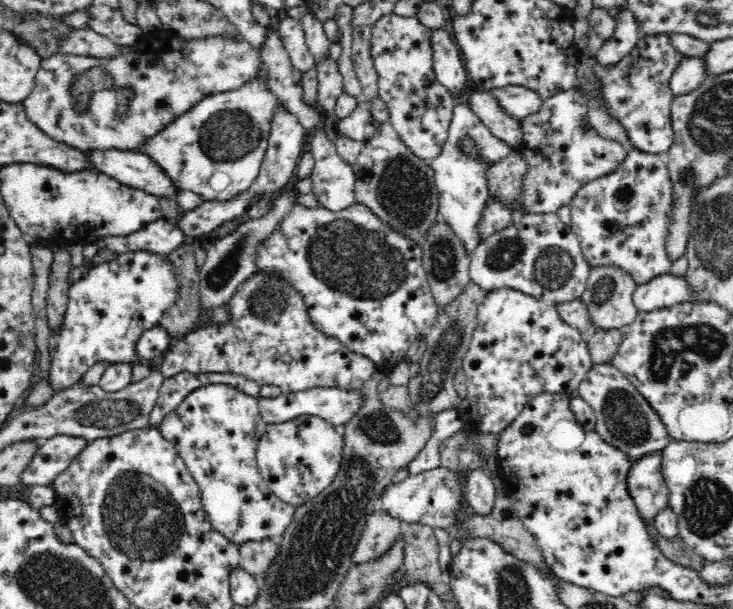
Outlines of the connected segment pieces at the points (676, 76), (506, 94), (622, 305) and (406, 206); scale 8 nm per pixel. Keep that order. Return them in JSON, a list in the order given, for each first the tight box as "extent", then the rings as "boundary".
[{"extent":[669,56,704,98],"boundary":[[[684,56],[671,76],[669,85],[675,98],[678,98],[694,92],[704,79],[704,58]]]},{"extent":[488,86,543,120],"boundary":[[[505,86],[488,93],[511,118],[516,120],[539,112],[543,102],[538,93],[522,86]]]},{"extent":[580,264,638,329],"boundary":[[[613,264],[591,267],[587,289],[582,293],[580,299],[589,310],[593,326],[596,329],[621,329],[628,324],[632,324],[634,318],[638,316],[638,309],[636,309],[632,302],[632,294],[636,287],[636,281],[632,278],[629,270],[623,270],[623,268]]]},{"extent":[351,123,439,243],"boundary":[[[379,123],[375,135],[364,145],[351,165],[356,203],[370,208],[380,220],[419,243],[439,212],[435,176],[426,159],[416,156],[388,123]]]}]

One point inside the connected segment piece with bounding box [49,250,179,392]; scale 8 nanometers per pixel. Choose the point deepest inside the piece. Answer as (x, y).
(109, 308)

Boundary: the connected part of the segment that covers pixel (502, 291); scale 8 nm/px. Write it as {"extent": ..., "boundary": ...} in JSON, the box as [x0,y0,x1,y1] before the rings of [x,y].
{"extent":[455,286,593,434],"boundary":[[[507,286],[490,290],[477,308],[477,321],[478,326],[461,366],[466,375],[467,396],[455,407],[466,432],[498,434],[516,420],[535,396],[542,393],[574,395],[592,368],[593,362],[582,333],[561,319],[555,305],[524,292]]]}

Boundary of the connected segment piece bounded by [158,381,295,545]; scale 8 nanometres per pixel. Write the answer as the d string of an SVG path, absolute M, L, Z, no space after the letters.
M215 381L190 392L178 408L167 414L158 426L160 435L174 444L197 483L202 511L206 512L211 526L236 545L250 540L279 539L294 519L295 507L282 502L269 491L257 467L257 447L267 425L258 412L258 398L248 396L221 381Z

